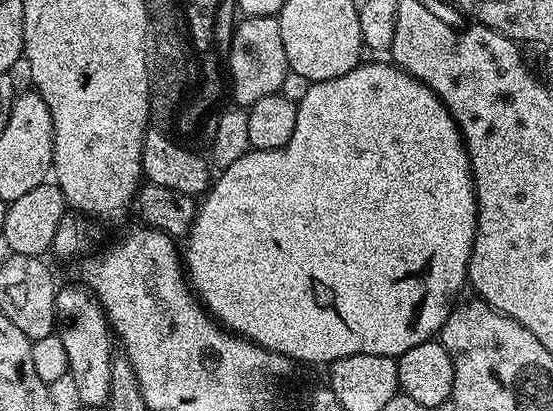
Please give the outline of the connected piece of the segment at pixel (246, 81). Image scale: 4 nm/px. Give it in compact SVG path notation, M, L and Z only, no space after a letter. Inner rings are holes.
M244 16L232 32L232 45L228 48L230 96L240 106L251 106L258 98L275 96L282 86L282 78L290 71L286 46L282 46L282 30L276 16Z

